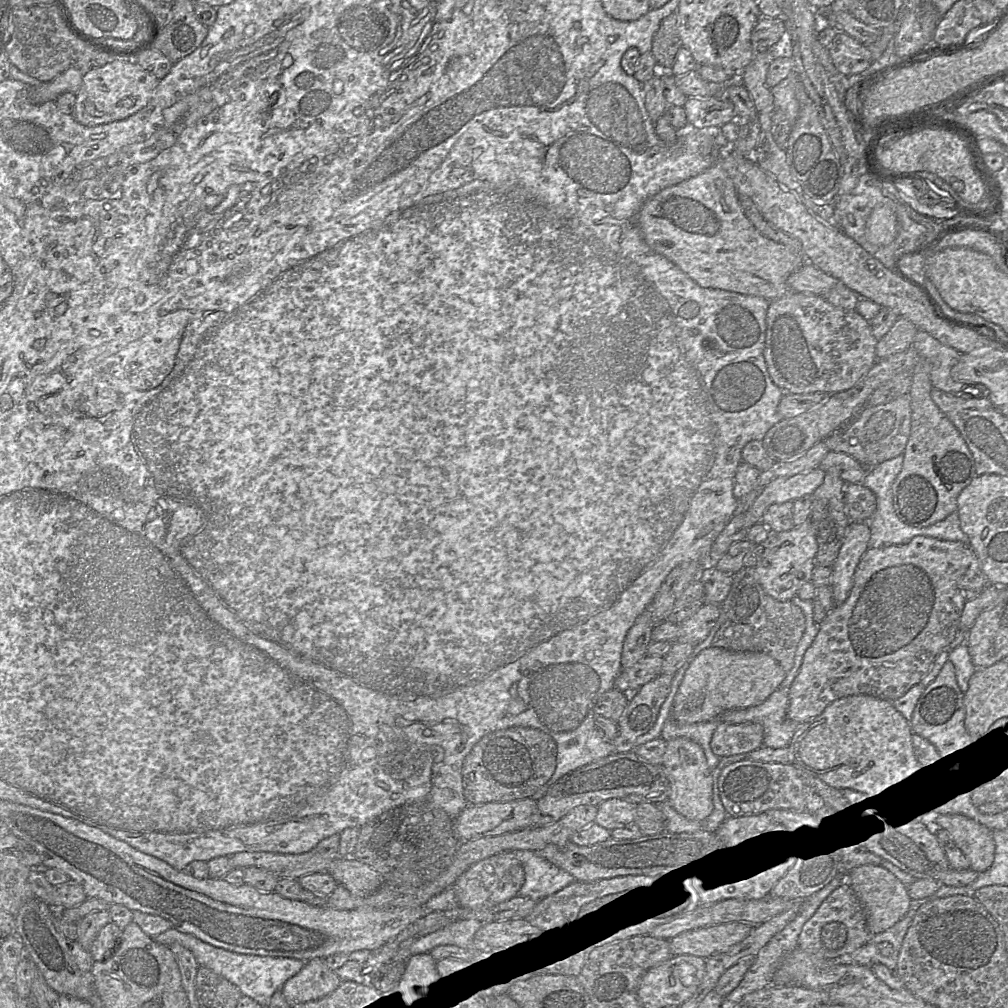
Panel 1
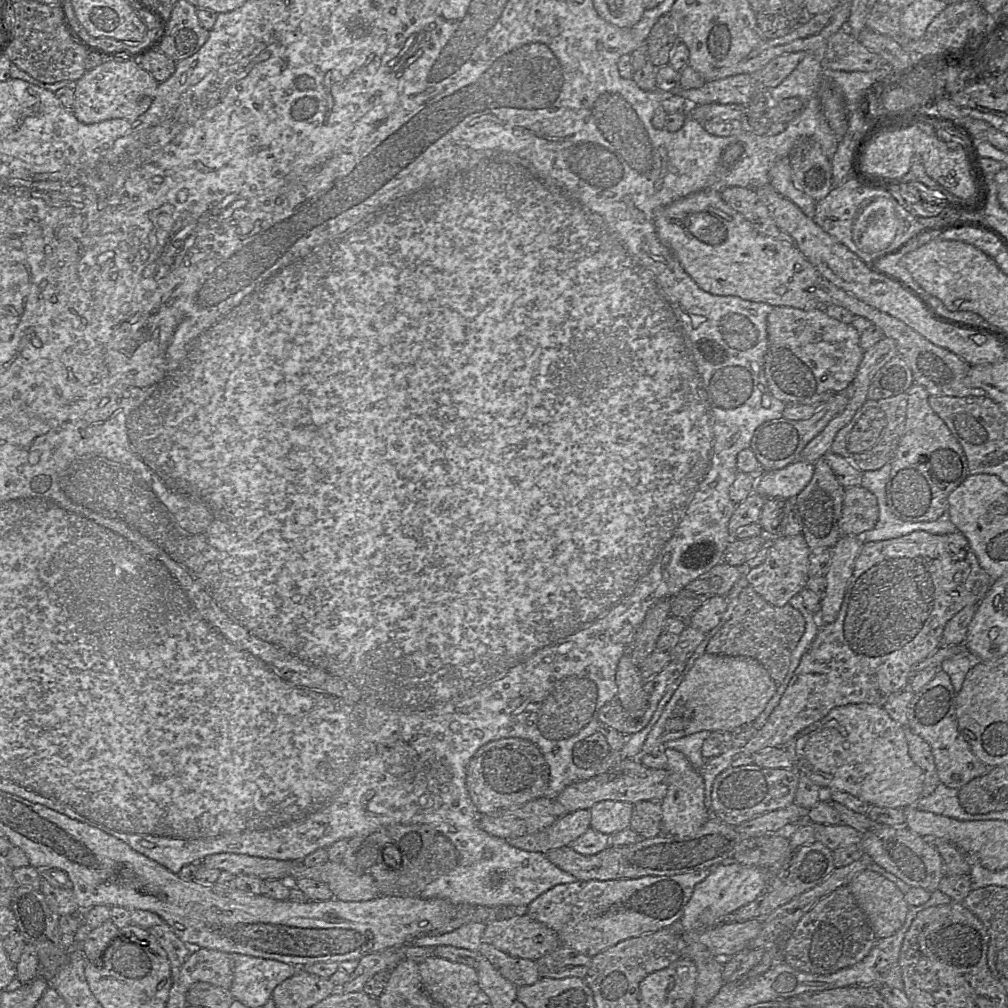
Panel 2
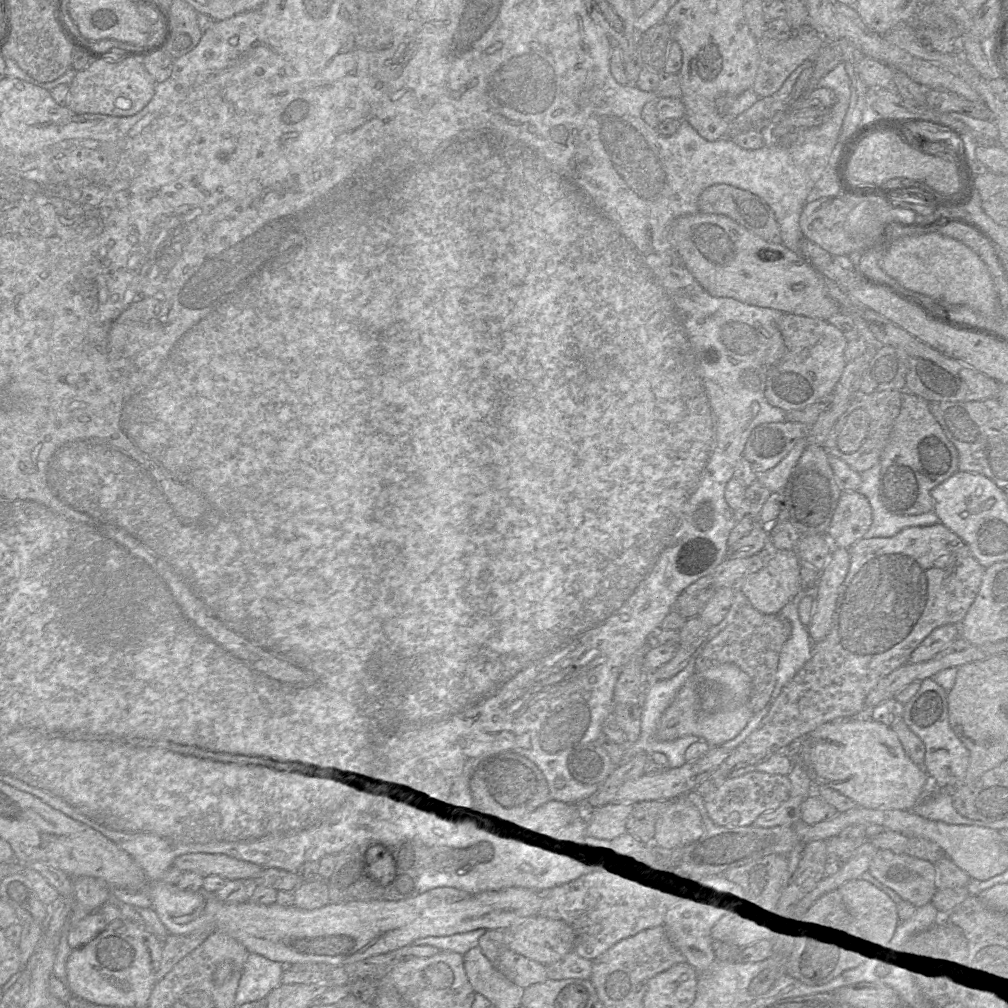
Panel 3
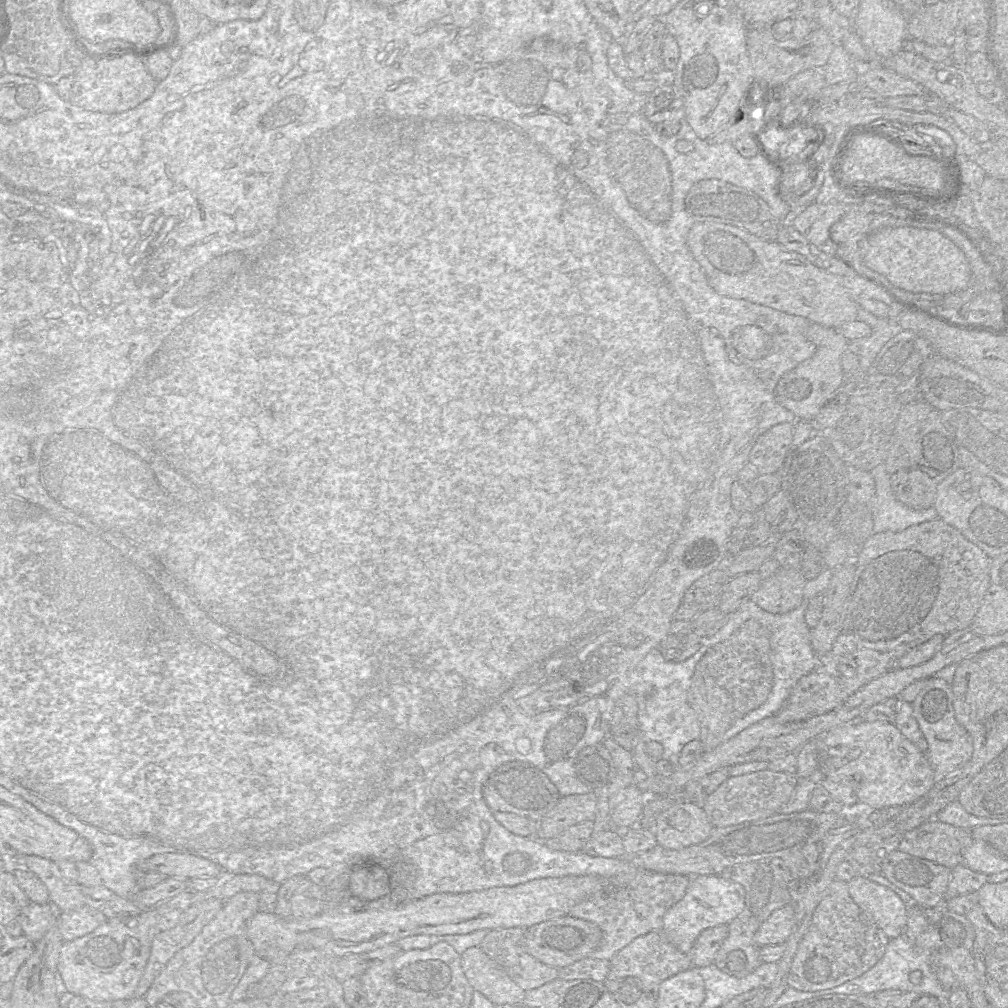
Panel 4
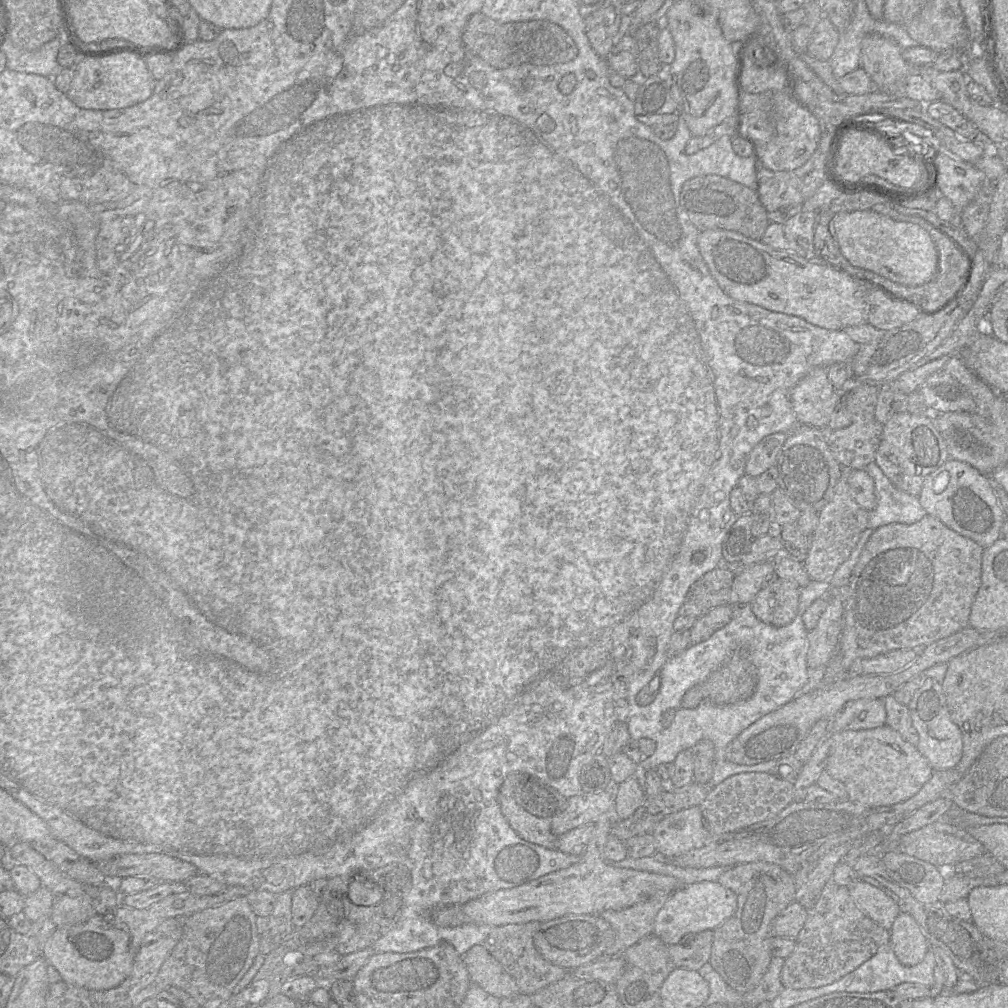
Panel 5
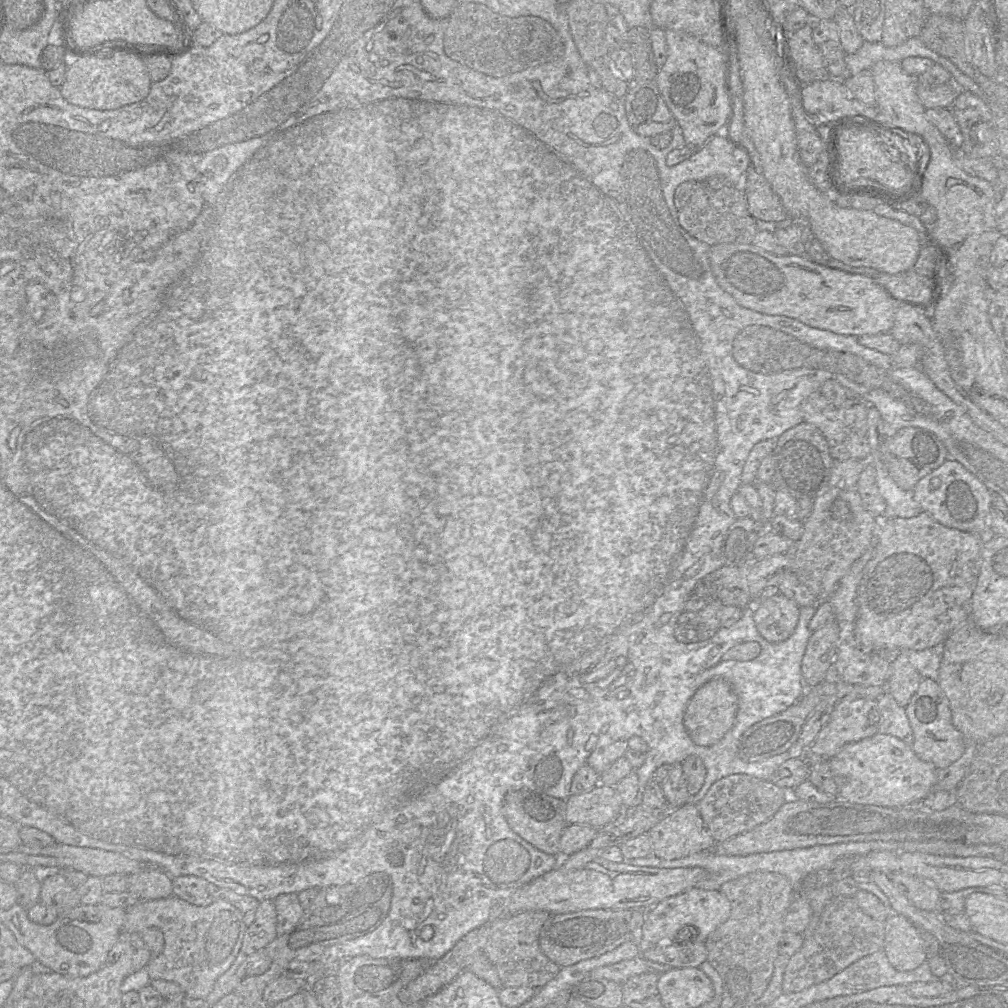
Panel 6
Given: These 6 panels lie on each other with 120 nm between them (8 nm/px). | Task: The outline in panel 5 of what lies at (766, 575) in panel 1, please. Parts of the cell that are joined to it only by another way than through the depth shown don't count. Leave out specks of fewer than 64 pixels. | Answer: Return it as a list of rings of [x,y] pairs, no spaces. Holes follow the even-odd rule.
[[[774,576],[754,597],[751,609],[766,624],[786,626],[797,615],[800,589],[796,583]]]

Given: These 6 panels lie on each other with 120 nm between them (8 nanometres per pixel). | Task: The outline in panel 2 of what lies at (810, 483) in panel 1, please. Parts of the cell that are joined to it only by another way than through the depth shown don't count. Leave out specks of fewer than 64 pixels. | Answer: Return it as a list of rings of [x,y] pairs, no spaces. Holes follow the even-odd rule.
[[[797,459],[779,470],[764,472],[756,482],[755,491],[766,498],[795,498],[813,473],[813,464]]]

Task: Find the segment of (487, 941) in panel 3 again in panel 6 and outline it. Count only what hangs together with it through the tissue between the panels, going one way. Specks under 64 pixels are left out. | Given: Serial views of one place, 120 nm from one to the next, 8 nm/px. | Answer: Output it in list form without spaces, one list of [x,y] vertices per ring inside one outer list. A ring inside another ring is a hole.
[[[525,911],[503,916],[493,923],[484,953],[495,966],[503,987],[540,989],[558,975],[561,967],[542,952],[539,944],[540,931],[550,917],[545,911]]]

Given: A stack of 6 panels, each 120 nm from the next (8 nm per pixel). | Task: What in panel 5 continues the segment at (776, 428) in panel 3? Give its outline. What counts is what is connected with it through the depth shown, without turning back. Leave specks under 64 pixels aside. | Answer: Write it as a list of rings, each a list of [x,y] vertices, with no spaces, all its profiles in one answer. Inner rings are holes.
[[[777,432],[764,437],[752,449],[744,474],[757,478],[769,468],[776,466],[787,436],[786,433]]]

